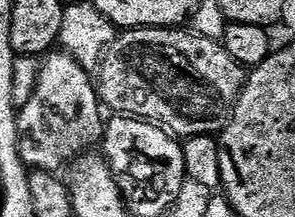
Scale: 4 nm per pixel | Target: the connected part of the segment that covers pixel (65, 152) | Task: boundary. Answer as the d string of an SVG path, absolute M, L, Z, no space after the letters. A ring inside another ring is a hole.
M50 53L38 69L38 80L28 97L28 105L17 112L18 117L18 152L27 168L35 171L61 172L74 162L79 155L87 154L90 147L99 142L104 130L104 107L98 97L98 88L91 72L81 67L71 55Z

